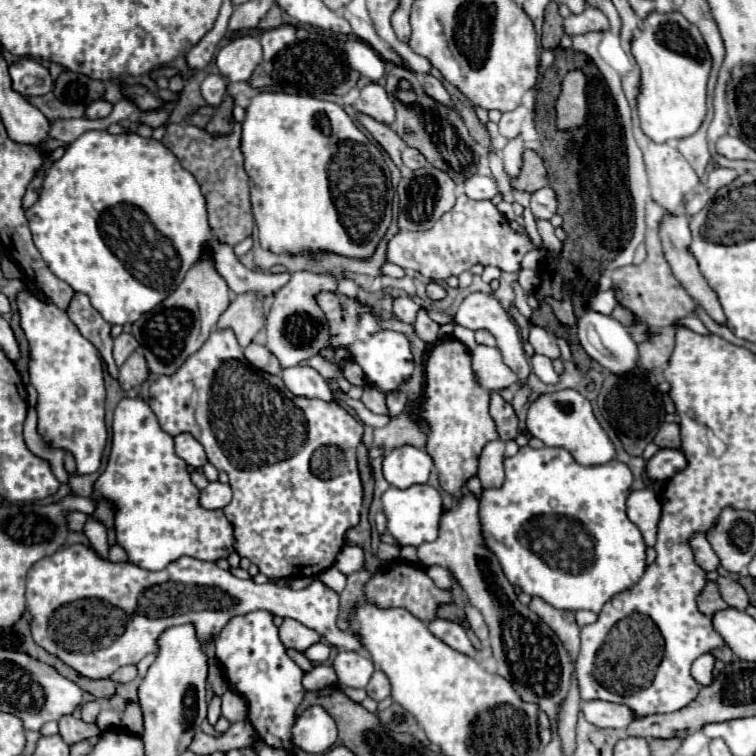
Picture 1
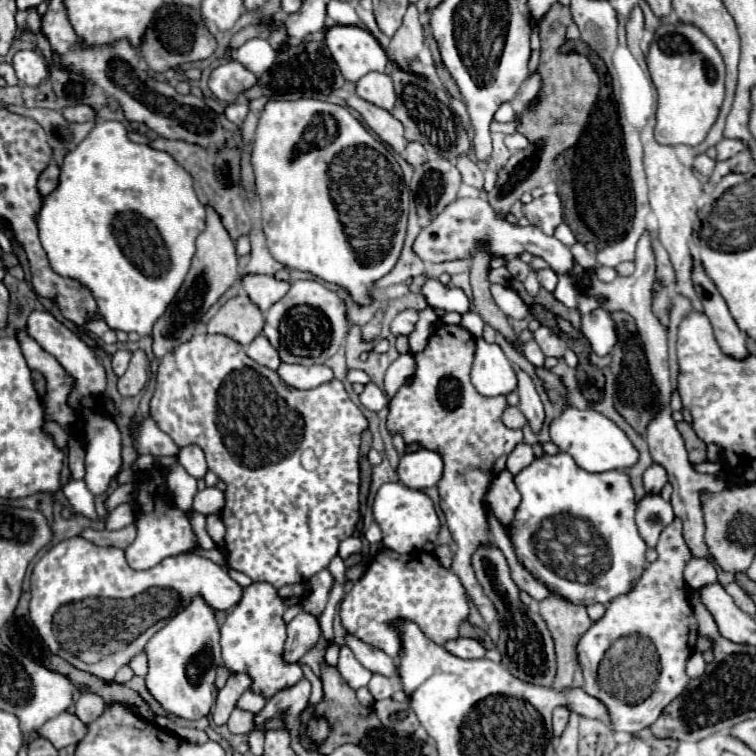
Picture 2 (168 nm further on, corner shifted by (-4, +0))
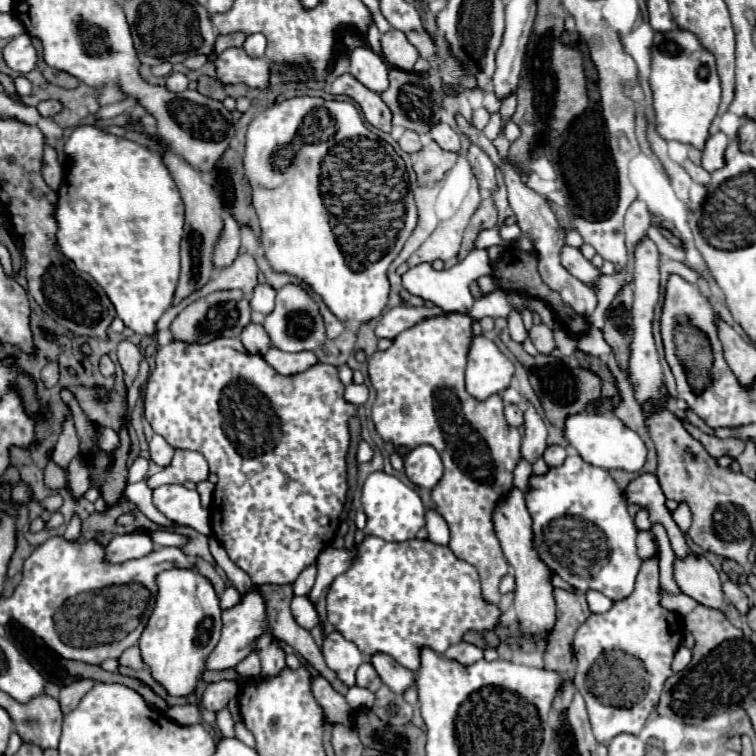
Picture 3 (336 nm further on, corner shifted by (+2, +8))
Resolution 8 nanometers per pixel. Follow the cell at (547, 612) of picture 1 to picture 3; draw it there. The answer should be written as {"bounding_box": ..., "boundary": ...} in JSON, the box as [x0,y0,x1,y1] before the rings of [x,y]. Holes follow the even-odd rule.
{"bounding_box":[543,589,591,675],"boundary":[[[553,589],[555,603],[557,603],[557,621],[553,629],[549,629],[543,637],[543,667],[551,671],[561,671],[571,675],[575,671],[575,657],[573,657],[573,635],[583,621],[591,615],[587,609],[585,593]]]}

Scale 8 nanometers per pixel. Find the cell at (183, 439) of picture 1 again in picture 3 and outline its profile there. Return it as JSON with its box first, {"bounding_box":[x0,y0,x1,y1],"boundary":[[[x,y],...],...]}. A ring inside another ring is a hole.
{"bounding_box":[145,449,209,489],"boundary":[[[177,449],[171,465],[165,467],[163,471],[159,471],[155,477],[149,477],[145,483],[149,489],[155,489],[165,483],[185,483],[185,481],[199,483],[199,481],[207,479],[207,475],[209,475],[207,461],[201,453]]]}

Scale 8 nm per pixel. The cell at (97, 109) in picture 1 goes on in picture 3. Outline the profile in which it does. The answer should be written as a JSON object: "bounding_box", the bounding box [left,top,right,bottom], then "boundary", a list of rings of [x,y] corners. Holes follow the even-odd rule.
{"bounding_box":[37,99,63,117],"boundary":[[[49,99],[49,101],[41,101],[37,105],[37,109],[39,109],[39,113],[43,117],[53,117],[53,115],[57,115],[57,113],[63,111],[63,103],[61,101],[55,101],[55,99]]]}

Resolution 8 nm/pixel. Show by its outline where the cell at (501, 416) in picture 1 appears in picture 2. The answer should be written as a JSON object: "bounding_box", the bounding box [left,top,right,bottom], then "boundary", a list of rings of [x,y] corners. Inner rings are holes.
{"bounding_box":[503,407,527,429],"boundary":[[[507,407],[505,413],[503,413],[503,423],[509,429],[523,429],[523,425],[527,421],[525,421],[525,415],[519,411],[519,407]]]}

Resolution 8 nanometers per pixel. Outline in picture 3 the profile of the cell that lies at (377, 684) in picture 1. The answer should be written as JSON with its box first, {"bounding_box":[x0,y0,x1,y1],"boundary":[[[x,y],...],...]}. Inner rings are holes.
{"bounding_box":[357,663,383,691],"boundary":[[[361,663],[361,667],[357,669],[357,685],[359,687],[365,687],[365,689],[369,689],[369,691],[377,691],[383,683],[381,683],[381,677],[377,675],[377,671],[373,669],[373,665],[371,663]]]}

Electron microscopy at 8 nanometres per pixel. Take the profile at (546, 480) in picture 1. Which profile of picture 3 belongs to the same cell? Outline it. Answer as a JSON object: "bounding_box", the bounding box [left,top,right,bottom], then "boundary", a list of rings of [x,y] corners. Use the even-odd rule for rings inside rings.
{"bounding_box":[525,455,641,601],"boundary":[[[569,455],[563,465],[549,467],[547,473],[529,477],[529,491],[525,493],[525,501],[533,519],[535,551],[553,573],[579,591],[595,589],[607,595],[611,601],[625,599],[633,591],[635,577],[641,567],[641,559],[635,547],[637,527],[627,511],[623,491],[609,475],[609,471],[585,463],[579,455]]]}

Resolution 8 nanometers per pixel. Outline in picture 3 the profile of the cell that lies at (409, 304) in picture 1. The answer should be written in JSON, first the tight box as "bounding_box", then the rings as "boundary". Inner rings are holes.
{"bounding_box":[375,307,433,339],"boundary":[[[393,307],[393,309],[387,309],[377,319],[375,335],[395,339],[399,333],[403,333],[405,329],[417,325],[423,317],[429,317],[431,313],[433,311],[425,309],[425,307]]]}

